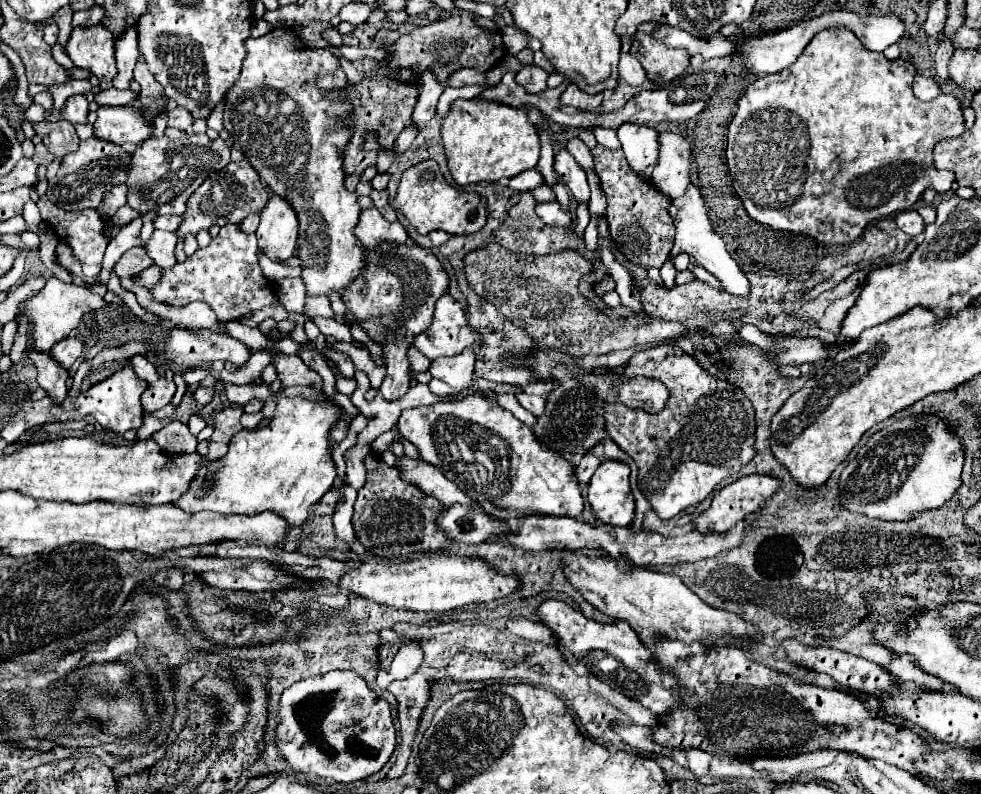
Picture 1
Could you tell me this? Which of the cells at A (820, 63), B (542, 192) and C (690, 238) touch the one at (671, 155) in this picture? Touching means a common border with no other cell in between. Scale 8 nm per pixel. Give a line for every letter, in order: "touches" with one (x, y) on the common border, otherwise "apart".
A: touches (690, 153)
B: apart
C: touches (682, 194)

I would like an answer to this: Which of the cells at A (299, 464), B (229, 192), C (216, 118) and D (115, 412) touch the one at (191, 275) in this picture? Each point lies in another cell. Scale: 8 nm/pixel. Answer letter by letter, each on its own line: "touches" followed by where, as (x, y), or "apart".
A: apart
B: touches (230, 222)
C: apart
D: apart

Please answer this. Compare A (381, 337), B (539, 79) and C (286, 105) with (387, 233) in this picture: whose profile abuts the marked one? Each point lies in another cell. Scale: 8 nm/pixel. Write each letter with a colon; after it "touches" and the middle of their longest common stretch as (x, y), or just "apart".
A: touches (386, 240)
B: apart
C: touches (355, 228)

